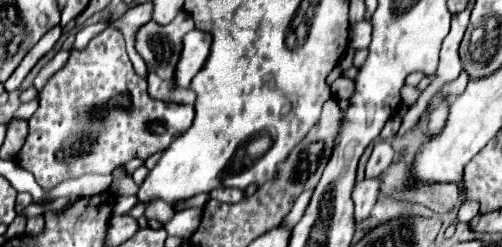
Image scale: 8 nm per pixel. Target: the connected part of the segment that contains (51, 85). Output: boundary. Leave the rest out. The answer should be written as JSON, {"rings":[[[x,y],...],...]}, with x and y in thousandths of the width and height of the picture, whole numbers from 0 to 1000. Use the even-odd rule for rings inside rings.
{"rings":[[[217,105],[193,138],[169,202],[141,202],[141,235],[78,372],[78,437],[58,486],[58,543],[34,623],[34,664],[58,688],[86,769],[165,704],[221,704],[233,672],[261,640],[293,648],[309,615],[325,615],[349,559],[384,502],[388,445],[376,421],[345,421],[305,405],[293,381],[289,316],[273,308],[249,211],[249,162],[237,121]]]}

